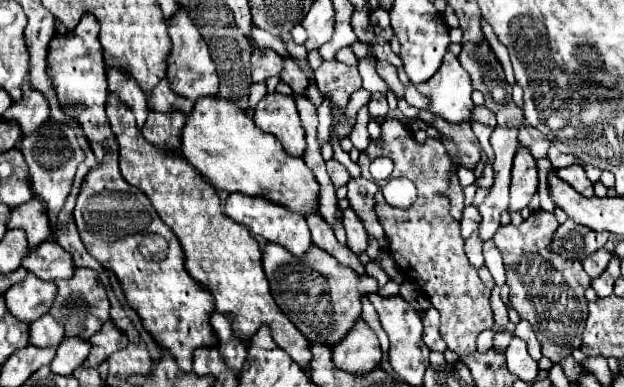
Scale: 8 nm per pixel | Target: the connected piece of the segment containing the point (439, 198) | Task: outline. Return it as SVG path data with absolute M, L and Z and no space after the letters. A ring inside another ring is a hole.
M386 116L380 128L380 142L372 140L370 146L360 152L358 166L362 170L362 176L376 182L370 176L368 166L372 164L372 160L386 156L394 162L392 178L404 176L412 182L418 180L414 182L418 188L418 198L408 210L388 206L380 192L374 196L374 212L390 242L388 248L404 260L396 262L400 270L426 292L430 302L440 312L440 334L448 348L454 350L458 356L472 354L476 350L476 336L482 330L494 326L494 314L490 308L490 290L482 284L476 268L468 262L468 256L464 252L464 238L460 236L460 224L450 216L450 200L444 194L450 186L454 164L450 162L444 146L438 140L426 138L426 142L422 144L416 142L414 134L410 134L402 118Z

